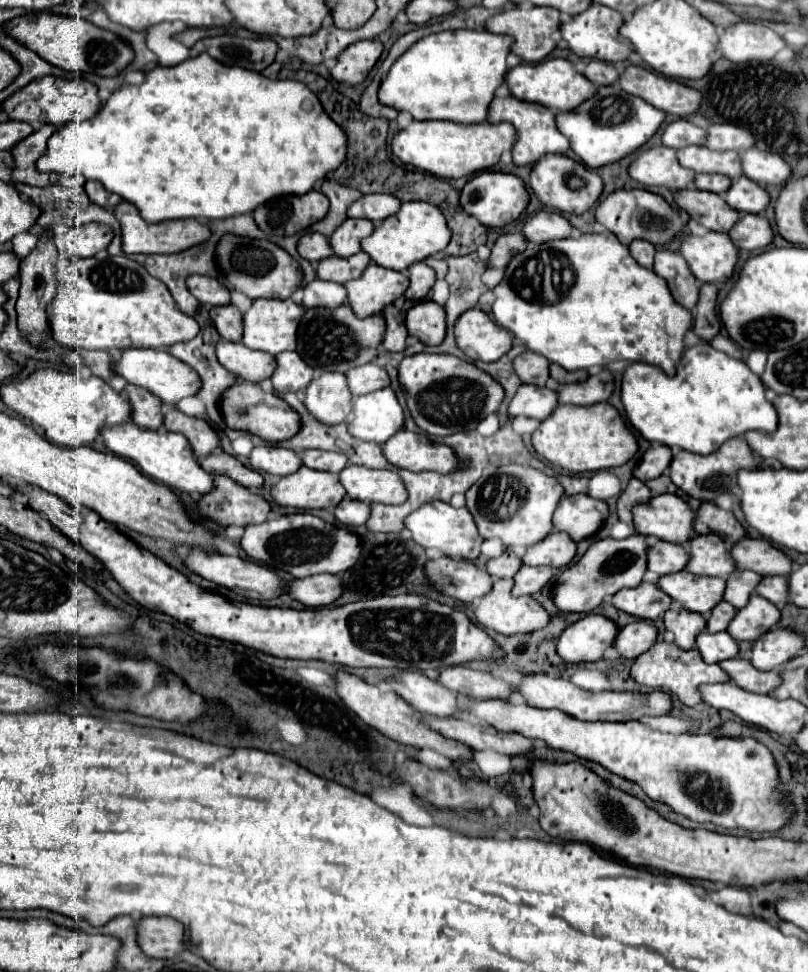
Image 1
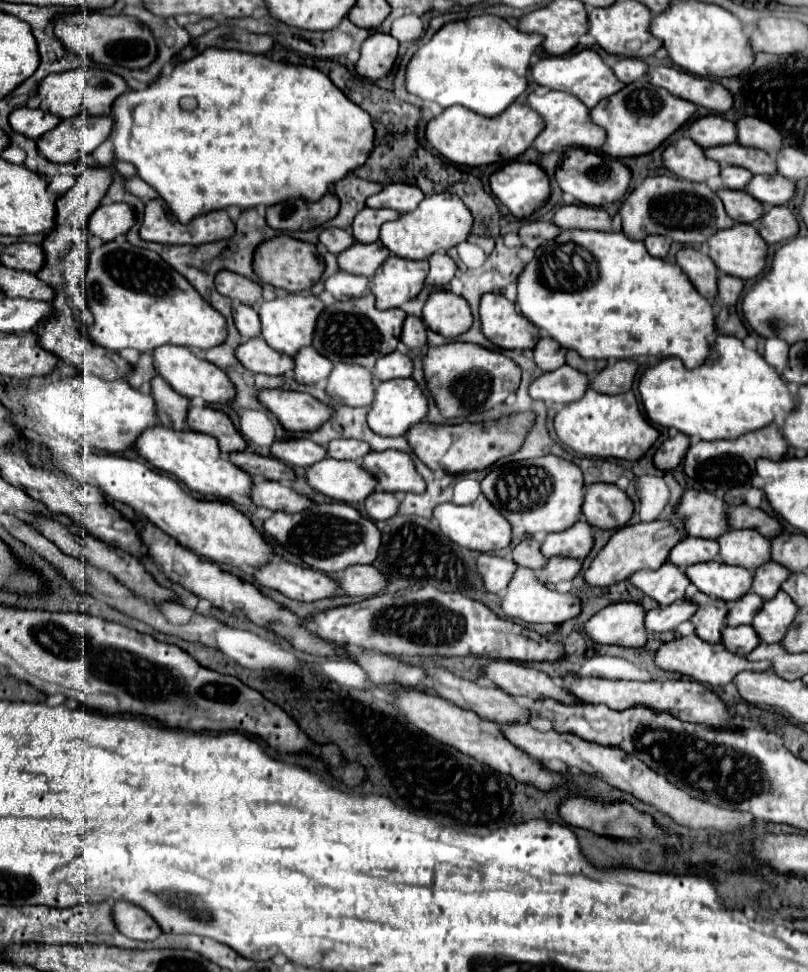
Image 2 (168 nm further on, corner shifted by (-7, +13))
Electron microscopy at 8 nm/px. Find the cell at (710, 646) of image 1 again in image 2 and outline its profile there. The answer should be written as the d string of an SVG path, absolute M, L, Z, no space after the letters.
M749 624L747 626L735 626L735 628L727 626L727 628L723 628L721 644L725 648L729 648L729 652L745 656L747 652L751 652L759 644L759 638L755 636L755 630Z

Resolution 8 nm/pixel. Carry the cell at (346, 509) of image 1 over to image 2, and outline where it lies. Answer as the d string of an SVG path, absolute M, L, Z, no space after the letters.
M373 492L365 498L365 512L371 520L387 520L395 516L399 500L391 492Z

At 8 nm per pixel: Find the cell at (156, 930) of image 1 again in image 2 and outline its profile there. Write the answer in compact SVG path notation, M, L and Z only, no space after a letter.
M115 902L115 924L119 924L119 930L133 938L133 940L143 940L143 942L153 942L159 938L161 930L159 924L155 920L151 920L151 916L131 904L131 902Z

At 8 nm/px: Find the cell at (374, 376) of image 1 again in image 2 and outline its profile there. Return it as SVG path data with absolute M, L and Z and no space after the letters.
M391 352L387 356L377 358L371 374L375 382L383 382L383 380L393 380L393 378L409 378L411 370L413 370L413 364L405 354Z

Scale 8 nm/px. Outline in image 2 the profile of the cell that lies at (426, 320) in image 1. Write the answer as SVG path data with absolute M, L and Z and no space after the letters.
M433 290L423 306L421 318L429 330L447 338L467 332L473 322L469 304L449 290Z

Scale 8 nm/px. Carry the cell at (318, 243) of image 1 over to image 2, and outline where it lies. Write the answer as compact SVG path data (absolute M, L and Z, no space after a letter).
M323 228L319 234L319 242L331 252L331 254L339 254L345 248L349 248L355 238L351 236L349 230L341 230L341 228Z

